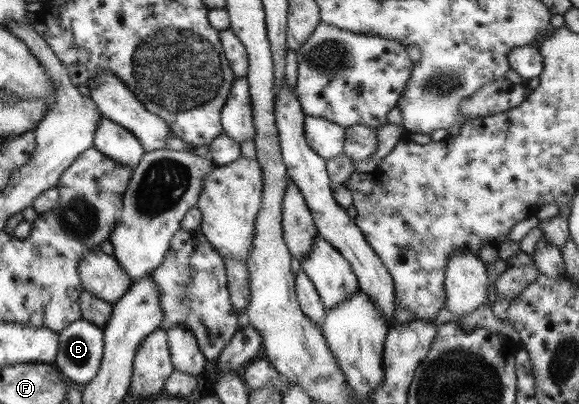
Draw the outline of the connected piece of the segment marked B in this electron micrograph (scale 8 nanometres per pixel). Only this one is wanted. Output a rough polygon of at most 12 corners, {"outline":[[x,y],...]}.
{"outline":[[82,318],[58,333],[53,365],[80,387],[98,372],[102,329]]}

